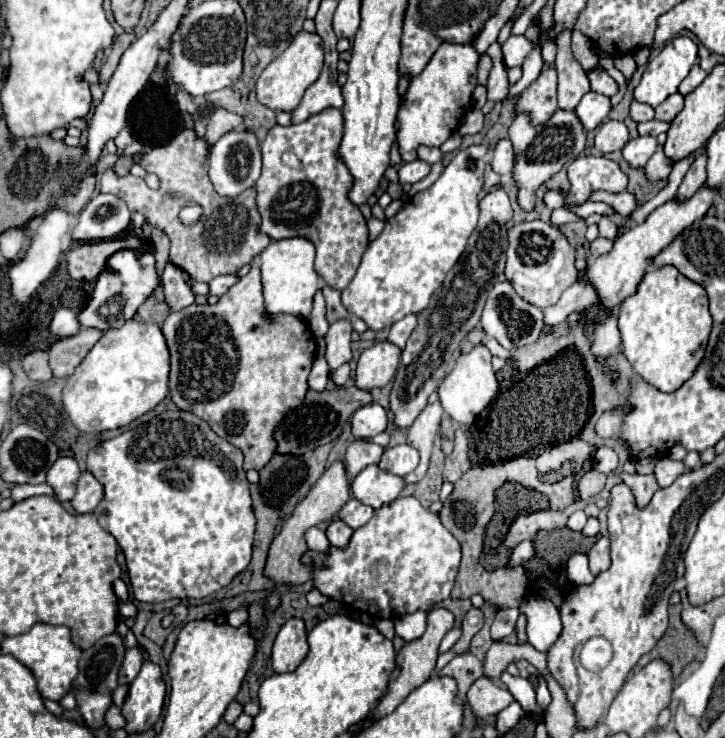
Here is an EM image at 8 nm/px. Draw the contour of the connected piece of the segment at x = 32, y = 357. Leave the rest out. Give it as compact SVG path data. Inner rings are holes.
M35 350L27 354L23 358L23 370L31 380L37 380L37 382L47 382L53 376L47 362L47 352L43 350Z

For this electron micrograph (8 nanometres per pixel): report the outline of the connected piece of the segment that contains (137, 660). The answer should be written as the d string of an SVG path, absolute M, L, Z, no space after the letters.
M127 648L125 652L125 660L121 664L119 670L119 684L131 684L137 676L137 672L141 670L143 664L143 654L139 648Z

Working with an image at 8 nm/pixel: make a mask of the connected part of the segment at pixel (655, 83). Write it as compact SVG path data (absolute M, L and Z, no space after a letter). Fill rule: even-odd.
M687 36L673 38L647 64L647 70L635 88L635 100L657 108L667 96L677 92L677 86L689 74L695 60L697 44Z

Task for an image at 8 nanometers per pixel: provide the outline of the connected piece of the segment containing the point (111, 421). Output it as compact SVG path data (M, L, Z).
M129 320L119 330L107 330L85 360L67 378L63 408L81 432L105 432L127 426L153 410L167 394L169 350L161 328L143 320Z

